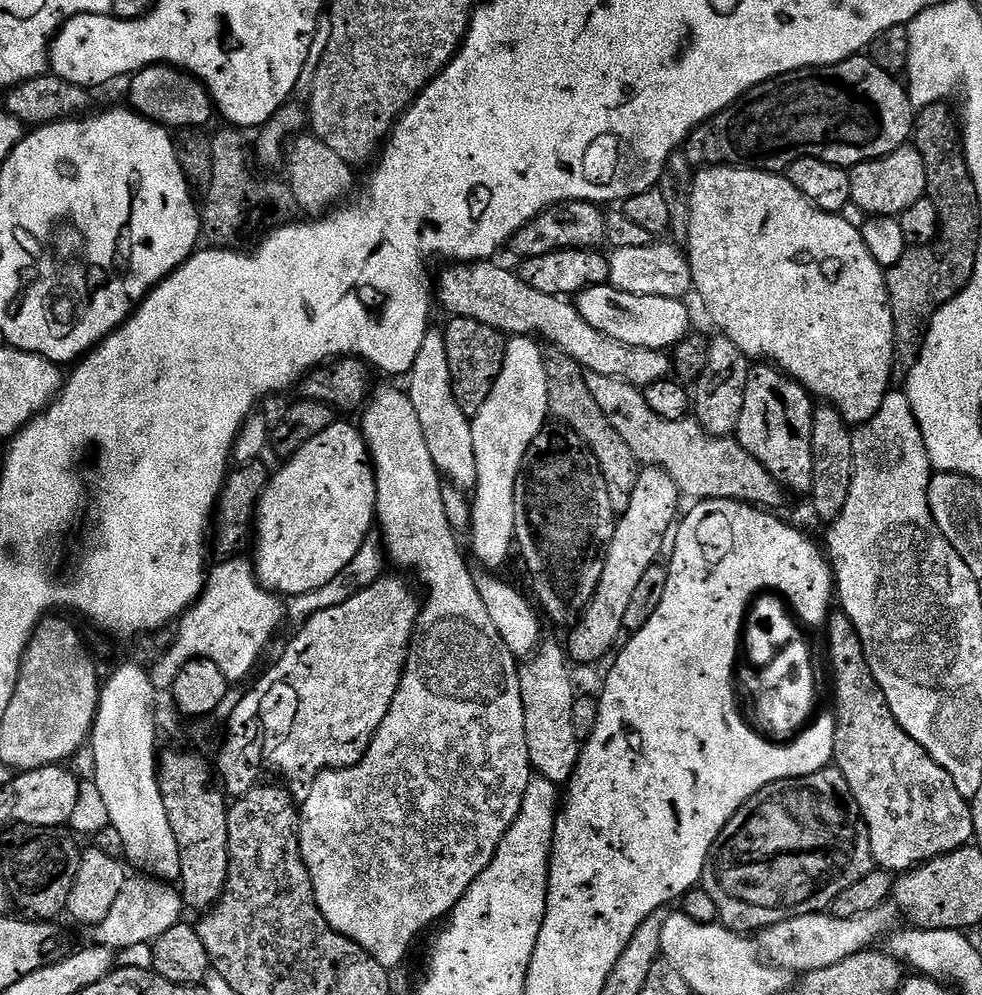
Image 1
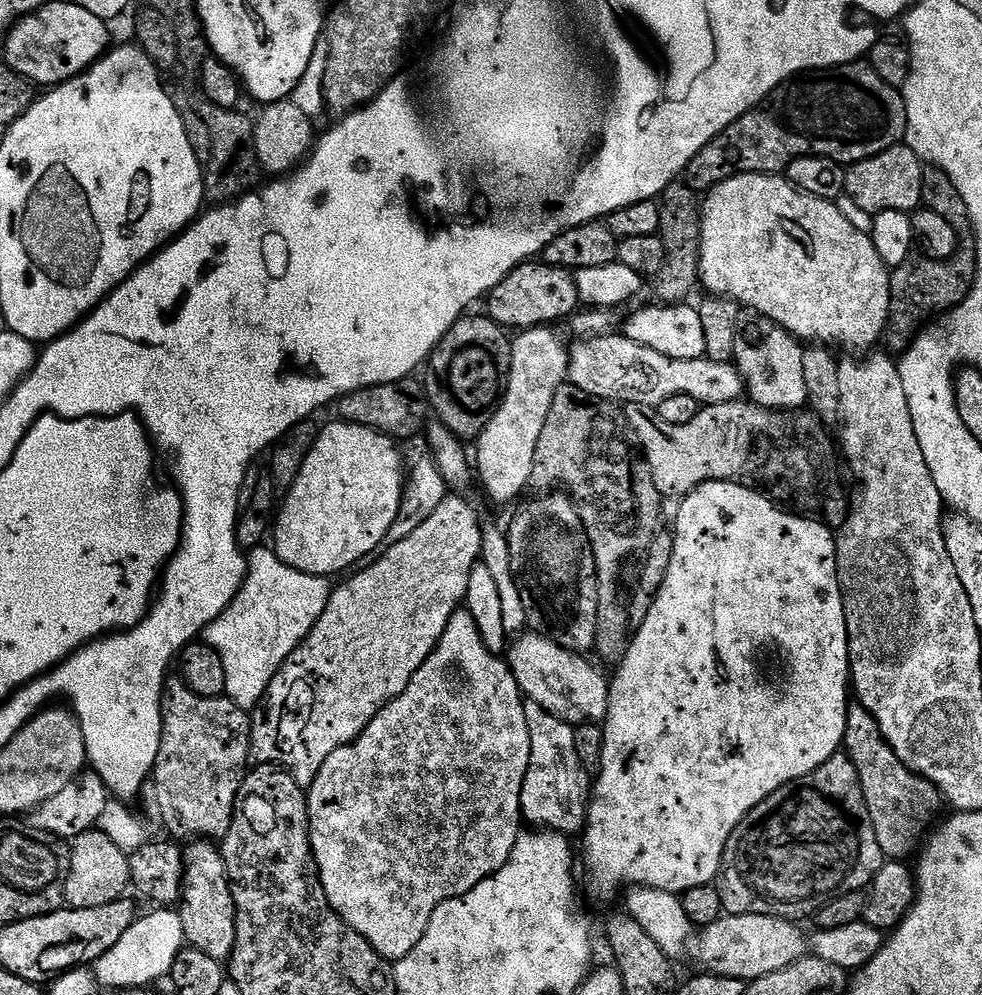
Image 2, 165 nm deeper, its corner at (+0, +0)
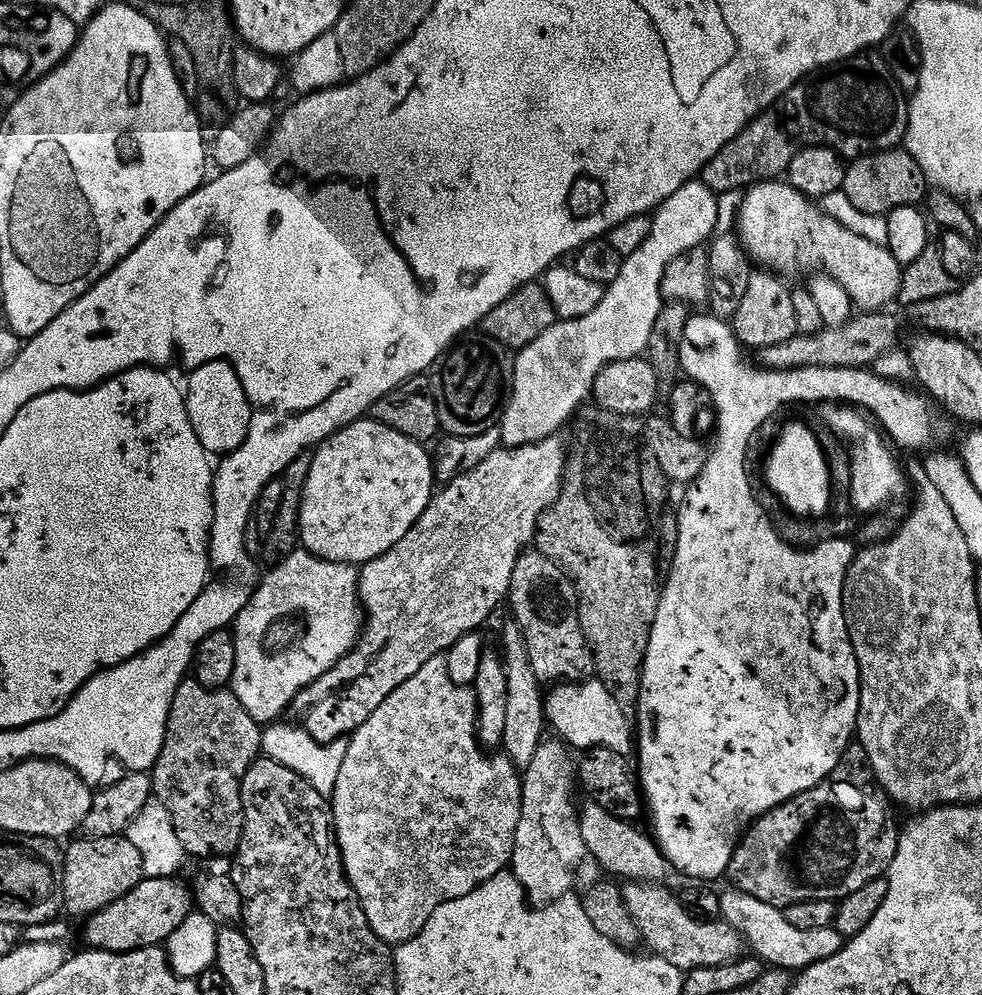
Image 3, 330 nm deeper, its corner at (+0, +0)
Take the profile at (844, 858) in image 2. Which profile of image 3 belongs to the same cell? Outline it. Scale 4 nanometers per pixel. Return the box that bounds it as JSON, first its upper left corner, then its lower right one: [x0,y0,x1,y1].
[726,742,900,910]

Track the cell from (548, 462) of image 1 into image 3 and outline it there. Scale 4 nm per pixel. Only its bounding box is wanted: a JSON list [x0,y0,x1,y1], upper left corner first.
[507,550,594,686]

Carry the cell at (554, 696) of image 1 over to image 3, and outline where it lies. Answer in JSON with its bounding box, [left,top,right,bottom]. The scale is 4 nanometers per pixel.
[510,739,588,906]

